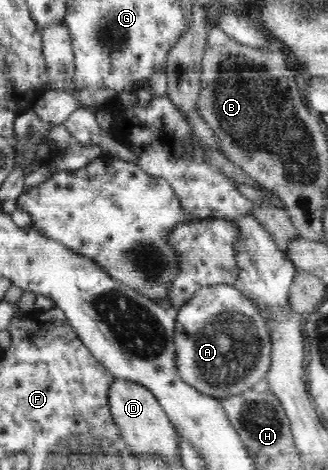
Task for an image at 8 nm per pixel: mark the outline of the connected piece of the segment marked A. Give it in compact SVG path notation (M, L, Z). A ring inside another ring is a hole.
M212 285L195 292L177 310L176 332L173 335L179 350L177 365L182 379L201 393L224 398L256 387L265 379L271 363L270 330L261 310L247 297L238 285Z

